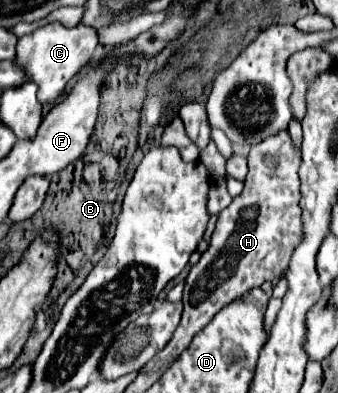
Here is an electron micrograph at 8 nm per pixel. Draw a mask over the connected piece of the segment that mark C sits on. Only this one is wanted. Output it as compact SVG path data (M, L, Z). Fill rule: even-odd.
M54 21L18 39L16 61L26 67L28 79L38 85L38 99L42 103L52 103L64 93L68 81L74 79L76 73L88 65L96 47L98 47L98 33L94 27L82 23L76 27L66 27L60 21Z

